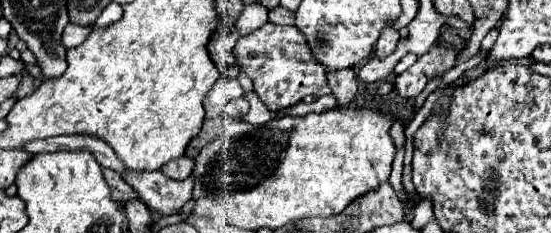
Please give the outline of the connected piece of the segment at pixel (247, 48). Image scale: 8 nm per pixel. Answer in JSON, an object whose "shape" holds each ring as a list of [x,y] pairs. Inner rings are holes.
{"shape":[[[268,22],[266,26],[240,38],[234,54],[240,60],[242,70],[254,82],[258,98],[270,112],[290,108],[302,102],[302,98],[308,94],[316,98],[330,94],[330,88],[326,84],[326,72],[324,68],[320,68],[320,64],[316,64],[316,60],[312,60],[308,44],[304,44],[304,34],[300,34],[296,26],[276,26]]]}

